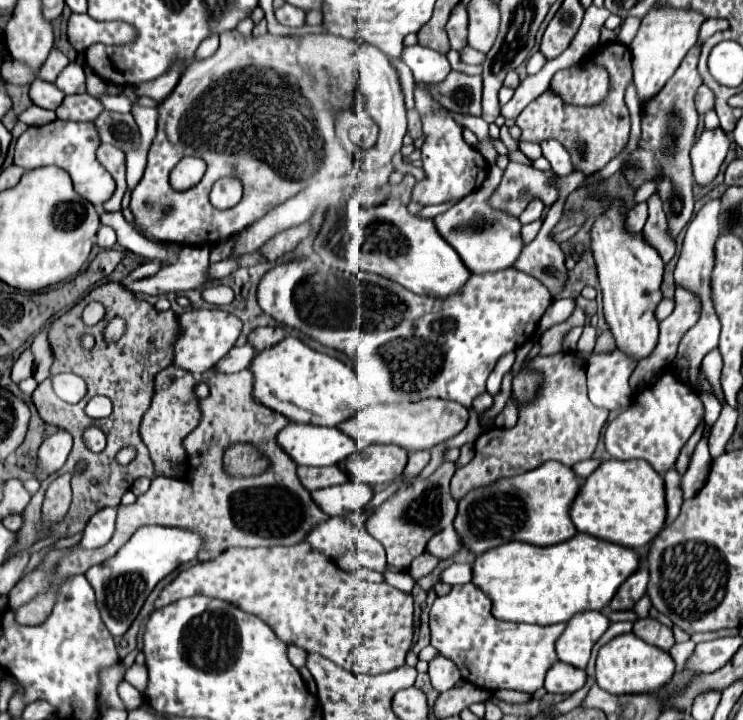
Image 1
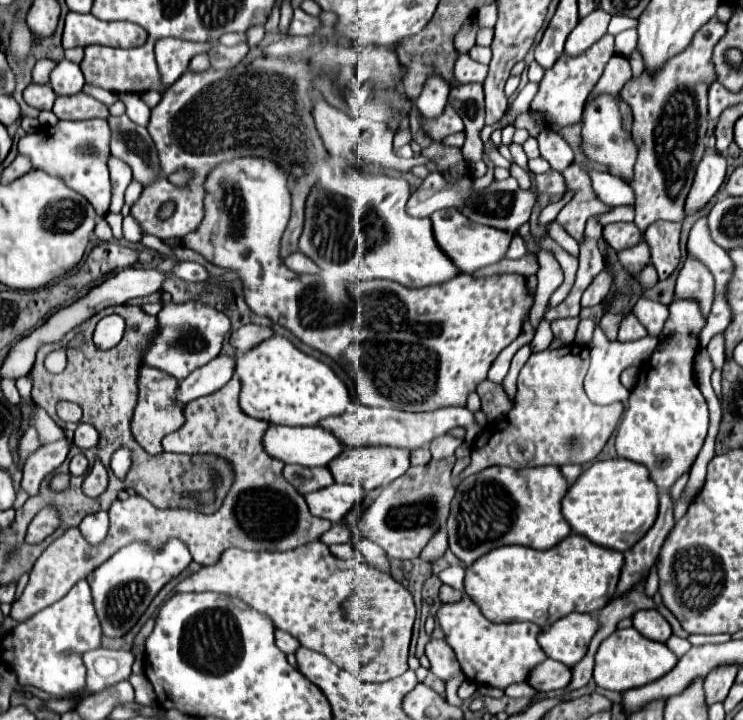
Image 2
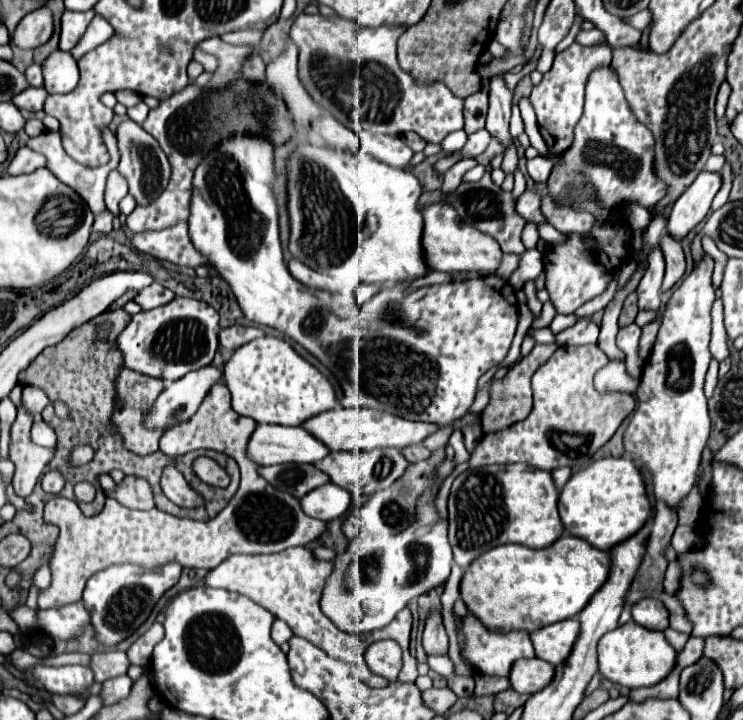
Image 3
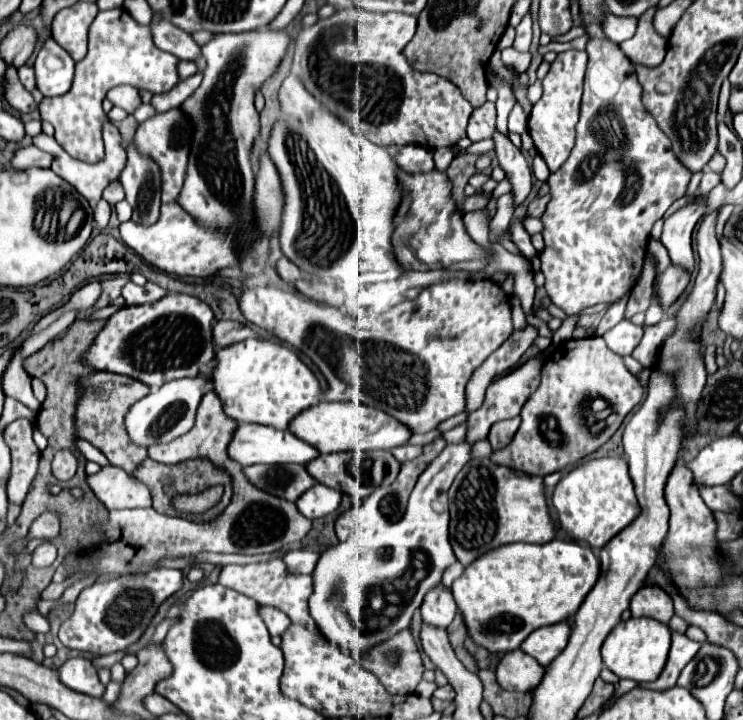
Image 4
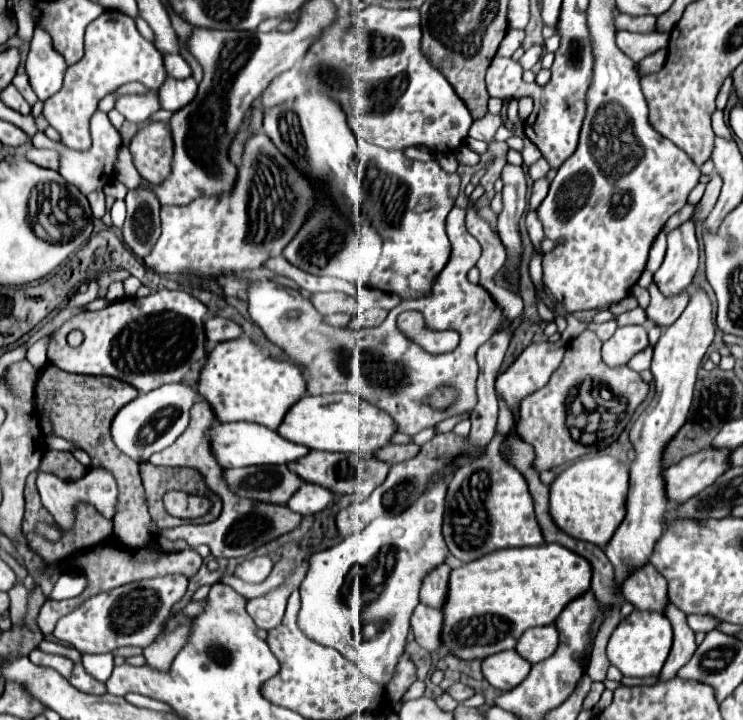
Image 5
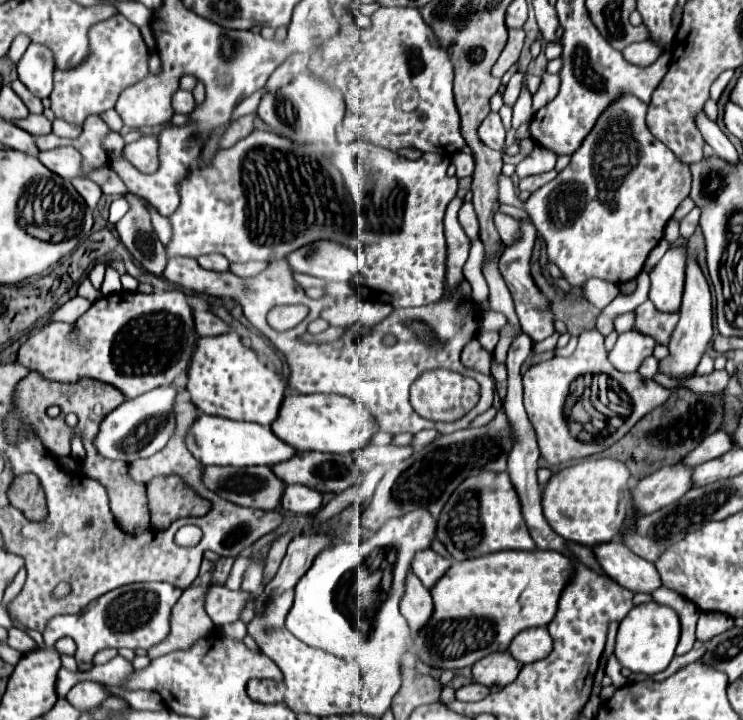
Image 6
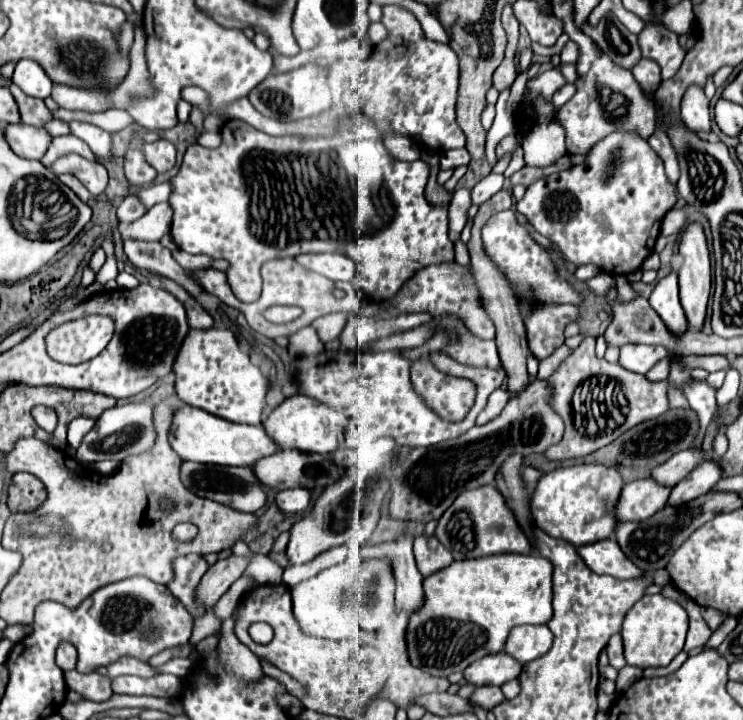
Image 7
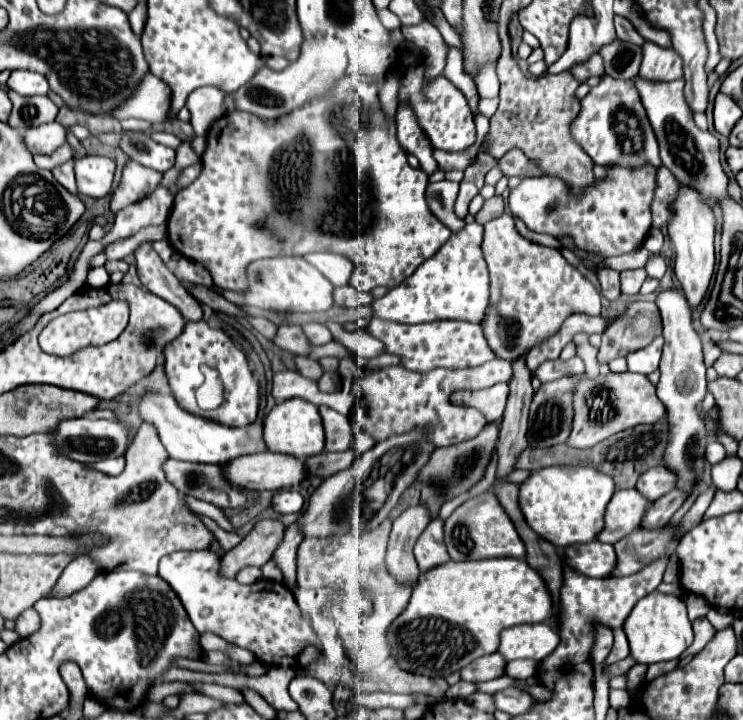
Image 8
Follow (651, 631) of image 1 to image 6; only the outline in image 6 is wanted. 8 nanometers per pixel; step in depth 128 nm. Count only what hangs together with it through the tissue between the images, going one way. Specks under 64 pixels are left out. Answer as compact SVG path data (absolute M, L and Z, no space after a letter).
M610 540L608 544L606 542L596 544L592 552L604 574L616 580L620 586L632 590L634 594L638 592L650 594L662 586L656 566L632 554L632 550L620 540Z

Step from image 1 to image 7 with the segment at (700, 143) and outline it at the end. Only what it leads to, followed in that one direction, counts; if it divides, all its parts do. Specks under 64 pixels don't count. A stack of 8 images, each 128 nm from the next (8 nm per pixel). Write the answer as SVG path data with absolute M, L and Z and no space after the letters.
M674 270L656 284L650 294L650 306L658 312L674 336L680 336L688 330L688 320L678 298L678 276Z

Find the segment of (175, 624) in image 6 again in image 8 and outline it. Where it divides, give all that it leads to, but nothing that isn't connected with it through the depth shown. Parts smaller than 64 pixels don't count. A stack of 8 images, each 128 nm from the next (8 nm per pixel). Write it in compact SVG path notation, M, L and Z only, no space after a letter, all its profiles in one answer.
M260 520L250 534L222 556L222 574L234 578L242 566L262 566L270 560L284 538L284 524L278 520Z

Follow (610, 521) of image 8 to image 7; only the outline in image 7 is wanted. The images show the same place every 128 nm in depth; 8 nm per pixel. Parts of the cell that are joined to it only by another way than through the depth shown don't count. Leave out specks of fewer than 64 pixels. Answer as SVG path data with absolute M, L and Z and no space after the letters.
M652 478L628 482L622 492L620 500L614 508L614 518L618 524L622 522L640 522L648 520L654 512L664 508L668 494L672 488L660 488Z

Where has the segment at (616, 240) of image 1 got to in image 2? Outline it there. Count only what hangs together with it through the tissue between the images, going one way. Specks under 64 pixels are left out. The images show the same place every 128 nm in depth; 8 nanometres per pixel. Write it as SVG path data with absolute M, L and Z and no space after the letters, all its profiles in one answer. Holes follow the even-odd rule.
M652 264L640 272L638 282L640 282L642 291L646 291L646 288L652 288L658 282L658 276L656 276L656 270L652 268ZM630 312L630 314L626 314L626 318L622 320L622 326L620 326L620 332L618 332L618 340L620 342L632 342L632 340L640 340L640 338L644 338L648 332L646 332L646 328L638 322L638 318Z

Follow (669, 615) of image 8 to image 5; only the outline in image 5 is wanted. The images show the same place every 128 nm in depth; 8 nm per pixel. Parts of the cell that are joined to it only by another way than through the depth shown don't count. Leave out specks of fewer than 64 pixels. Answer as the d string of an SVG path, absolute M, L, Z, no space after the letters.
M634 610L622 618L608 642L608 660L624 676L658 676L672 646L672 626L662 612Z

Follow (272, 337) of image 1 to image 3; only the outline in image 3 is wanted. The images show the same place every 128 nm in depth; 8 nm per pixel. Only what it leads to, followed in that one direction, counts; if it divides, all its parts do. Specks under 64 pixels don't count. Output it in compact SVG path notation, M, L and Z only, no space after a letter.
M228 326L228 328L222 328L218 332L219 348L223 357L227 353L232 353L236 348L240 348L242 344L262 336L264 330L262 328L254 328L254 326Z

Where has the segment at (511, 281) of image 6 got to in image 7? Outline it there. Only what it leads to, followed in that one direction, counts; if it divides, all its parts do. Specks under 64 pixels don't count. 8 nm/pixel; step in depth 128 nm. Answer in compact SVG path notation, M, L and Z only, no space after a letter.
M568 304L556 306L534 306L532 312L524 314L526 330L528 330L528 346L534 358L544 360L556 348L564 344L564 328L570 322L576 322L580 310Z

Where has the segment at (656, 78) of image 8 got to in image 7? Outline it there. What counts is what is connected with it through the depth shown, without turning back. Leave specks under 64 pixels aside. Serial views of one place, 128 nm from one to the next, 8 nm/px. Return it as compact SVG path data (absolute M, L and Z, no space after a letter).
M658 24L644 26L644 30L638 34L638 46L642 50L642 58L658 62L664 80L672 78L680 70L686 56L678 44L678 36Z

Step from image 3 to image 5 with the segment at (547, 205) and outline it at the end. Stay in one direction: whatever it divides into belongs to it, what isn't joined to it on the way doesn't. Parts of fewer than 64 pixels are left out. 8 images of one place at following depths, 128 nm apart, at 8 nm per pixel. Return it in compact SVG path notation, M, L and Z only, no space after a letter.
M540 178L532 184L532 194L530 194L530 208L536 210L538 204L544 200L544 196L548 194L548 178Z

